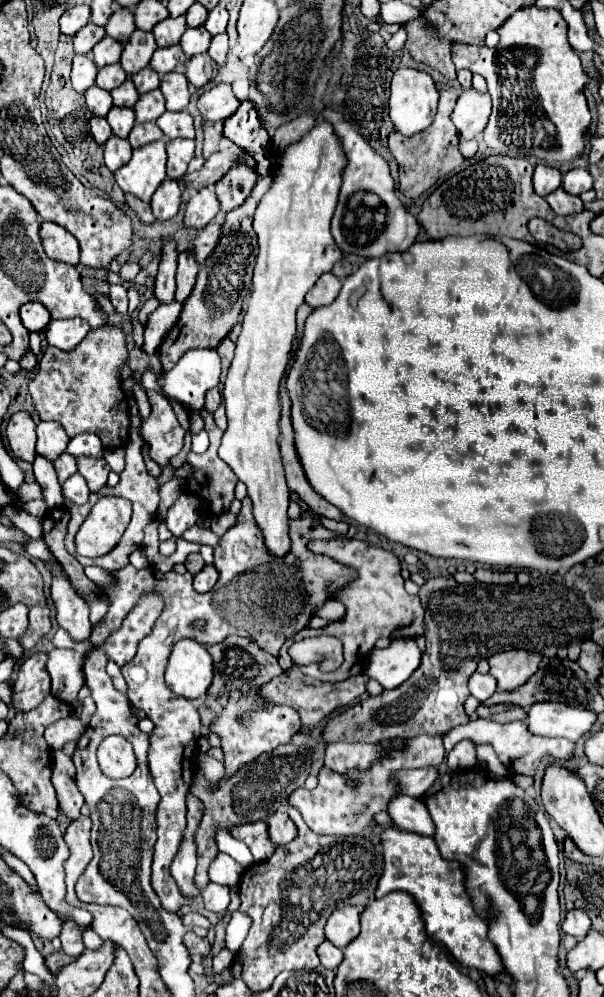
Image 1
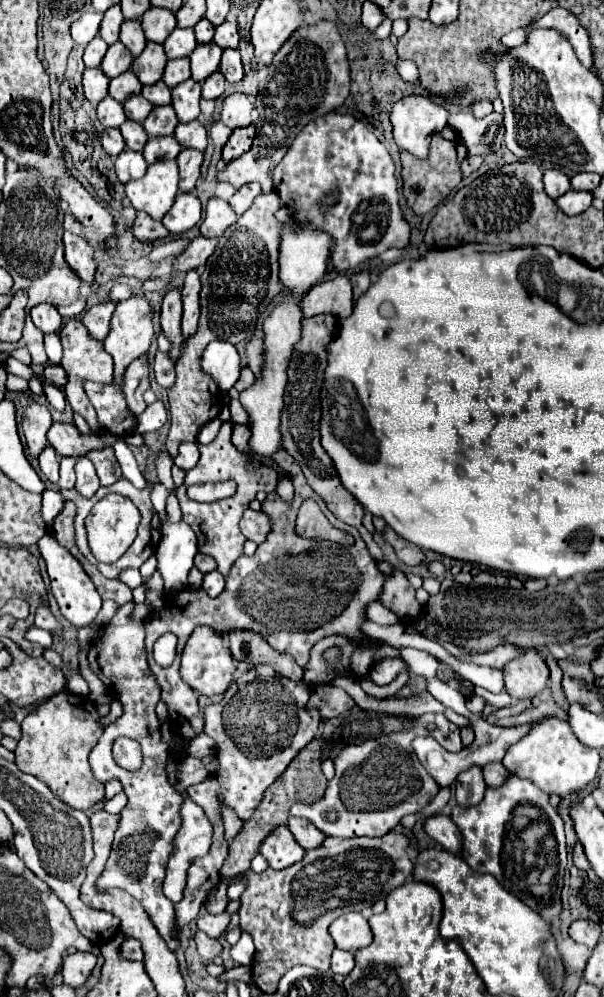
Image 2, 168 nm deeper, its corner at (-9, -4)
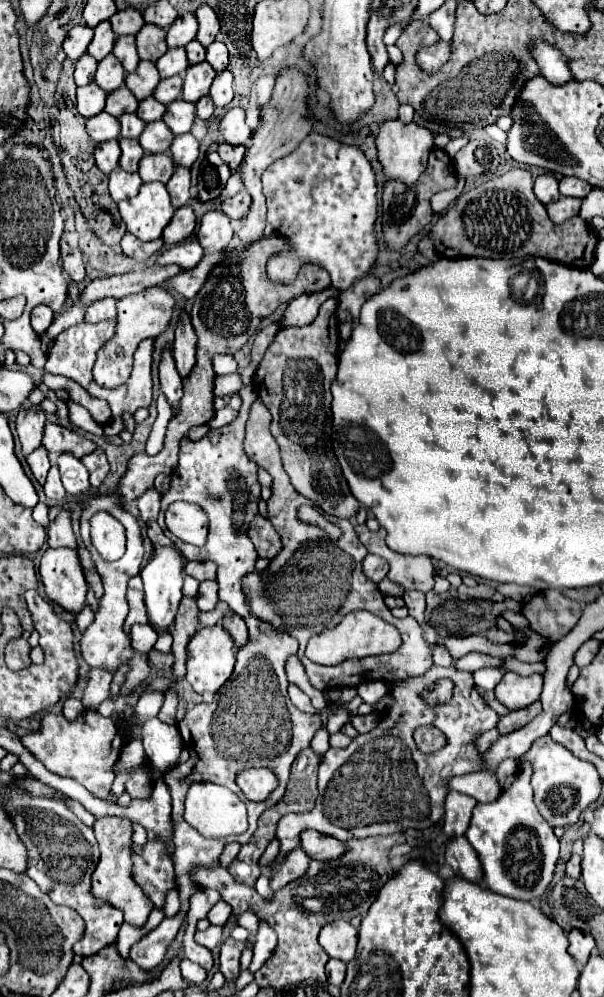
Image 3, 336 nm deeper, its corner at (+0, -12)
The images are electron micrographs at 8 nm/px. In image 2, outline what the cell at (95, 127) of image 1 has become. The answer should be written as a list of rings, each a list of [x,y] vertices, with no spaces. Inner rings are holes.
[[[117,128],[105,130],[103,136],[101,136],[101,144],[103,144],[103,150],[109,156],[119,156],[125,150],[125,140],[123,140],[123,136],[121,136],[121,132]]]

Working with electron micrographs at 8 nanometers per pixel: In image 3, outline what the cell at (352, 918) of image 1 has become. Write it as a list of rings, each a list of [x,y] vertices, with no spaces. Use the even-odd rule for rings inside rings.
[[[332,920],[320,932],[320,946],[330,958],[348,962],[356,954],[358,928],[350,920]]]

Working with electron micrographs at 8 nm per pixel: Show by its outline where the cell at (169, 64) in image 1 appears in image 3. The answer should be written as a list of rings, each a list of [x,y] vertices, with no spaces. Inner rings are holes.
[[[172,76],[172,78],[164,78],[160,80],[160,84],[154,90],[154,98],[160,100],[162,104],[170,104],[172,100],[176,100],[182,92],[182,78],[180,76]]]

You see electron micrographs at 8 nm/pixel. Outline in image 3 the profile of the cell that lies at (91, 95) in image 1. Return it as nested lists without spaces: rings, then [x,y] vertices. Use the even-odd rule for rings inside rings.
[[[100,112],[86,120],[86,130],[96,142],[106,142],[120,136],[120,122],[108,112]]]

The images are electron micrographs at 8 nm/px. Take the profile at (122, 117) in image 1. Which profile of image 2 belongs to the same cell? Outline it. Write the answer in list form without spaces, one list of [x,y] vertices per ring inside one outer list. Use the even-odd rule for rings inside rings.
[[[127,120],[119,130],[121,130],[121,134],[123,134],[125,144],[127,144],[129,150],[143,152],[145,142],[149,140],[149,136],[147,136],[147,132],[145,132],[145,128],[143,128],[141,124],[137,124],[137,122],[133,122],[133,120]]]

